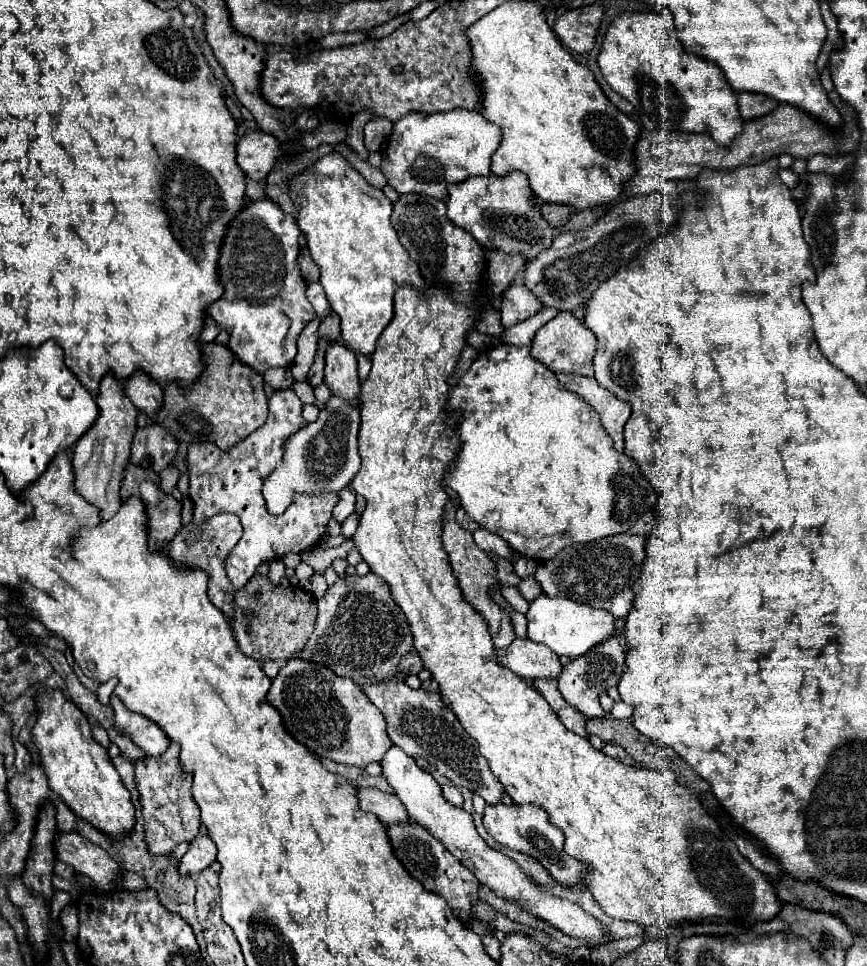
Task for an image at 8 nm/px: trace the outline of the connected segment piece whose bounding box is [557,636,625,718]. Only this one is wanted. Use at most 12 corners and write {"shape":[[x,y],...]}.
{"shape":[[619,636],[571,660],[559,692],[585,718],[625,672]]}

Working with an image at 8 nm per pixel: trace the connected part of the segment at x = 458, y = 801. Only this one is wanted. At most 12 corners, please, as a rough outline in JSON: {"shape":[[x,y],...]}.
{"shape":[[453,784],[441,786],[441,794],[457,808],[463,796]]}

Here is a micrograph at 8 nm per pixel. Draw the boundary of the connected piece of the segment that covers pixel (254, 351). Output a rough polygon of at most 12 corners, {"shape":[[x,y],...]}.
{"shape":[[249,202],[221,246],[207,314],[261,374],[289,366],[315,310],[293,218]]}

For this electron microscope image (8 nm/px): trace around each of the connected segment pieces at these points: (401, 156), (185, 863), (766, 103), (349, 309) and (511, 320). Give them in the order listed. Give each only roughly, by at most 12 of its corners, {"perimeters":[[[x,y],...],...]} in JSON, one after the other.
{"perimeters":[[[477,110],[413,112],[379,168],[399,194],[445,200],[489,176],[501,128]],[[197,836],[181,858],[183,874],[197,876],[217,858],[209,836]],[[737,92],[743,120],[773,112],[779,102],[763,94]],[[341,154],[291,182],[301,232],[371,356],[403,284],[425,282],[391,202]],[[525,286],[505,290],[499,306],[505,328],[535,316],[541,300]]]}

